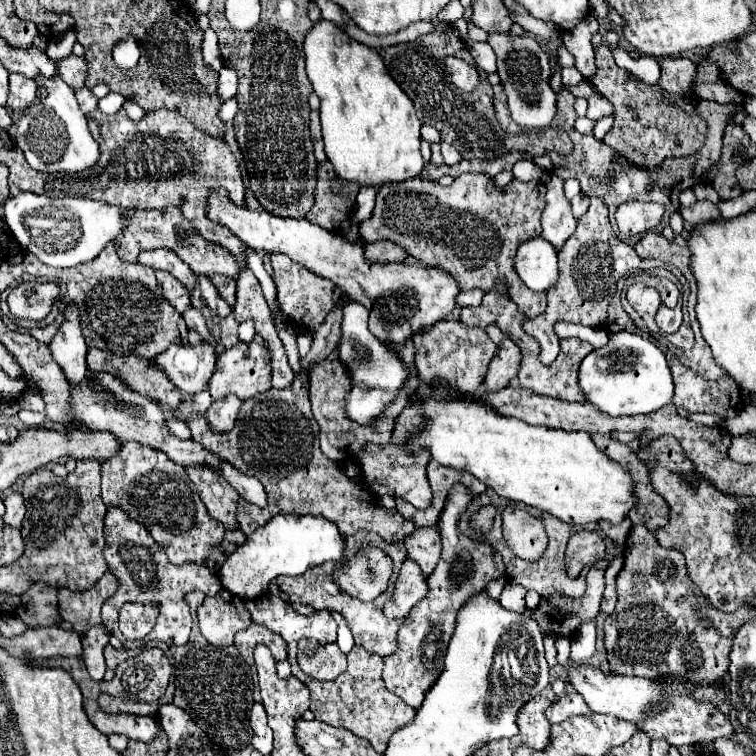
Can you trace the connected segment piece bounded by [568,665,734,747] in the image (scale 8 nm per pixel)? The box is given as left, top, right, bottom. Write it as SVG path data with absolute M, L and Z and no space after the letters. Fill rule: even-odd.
M590 665L570 667L568 681L584 697L586 705L594 713L606 713L618 719L626 719L634 723L640 731L644 731L650 739L664 739L674 747L694 745L698 741L716 741L720 737L730 737L734 733L728 717L718 707L682 695L668 683L658 683L654 679L644 679L644 677L610 675Z

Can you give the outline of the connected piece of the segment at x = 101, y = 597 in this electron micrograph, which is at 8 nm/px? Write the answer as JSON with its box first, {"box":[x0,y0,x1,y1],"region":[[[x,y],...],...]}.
{"box":[60,571,118,633],"region":[[[110,571],[84,593],[74,593],[68,589],[60,589],[60,617],[68,621],[76,633],[86,633],[90,627],[100,625],[100,607],[102,603],[116,591],[118,583]]]}

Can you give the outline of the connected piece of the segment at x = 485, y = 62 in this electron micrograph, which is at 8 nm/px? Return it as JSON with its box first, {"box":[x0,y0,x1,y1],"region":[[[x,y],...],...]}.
{"box":[470,43,496,73],"region":[[[474,43],[470,47],[470,53],[480,69],[484,69],[486,73],[496,73],[496,55],[488,43]]]}

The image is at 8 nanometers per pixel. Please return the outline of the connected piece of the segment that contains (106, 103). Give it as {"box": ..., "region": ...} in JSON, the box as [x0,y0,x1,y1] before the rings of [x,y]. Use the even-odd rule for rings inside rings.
{"box":[98,91,126,115],"region":[[[110,91],[104,99],[100,99],[98,109],[100,109],[102,113],[106,113],[106,115],[112,115],[112,113],[116,113],[116,111],[122,107],[122,103],[124,103],[124,101],[126,101],[126,99],[124,99],[122,95],[118,95],[118,93]]]}

